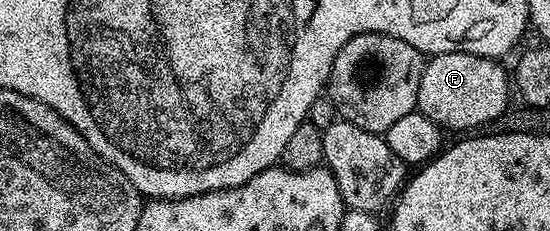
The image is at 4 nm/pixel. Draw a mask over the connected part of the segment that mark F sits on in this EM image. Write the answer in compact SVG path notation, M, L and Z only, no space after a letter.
M439 53L425 62L418 88L417 112L432 119L443 130L469 131L496 119L511 104L512 81L492 57L471 53Z

